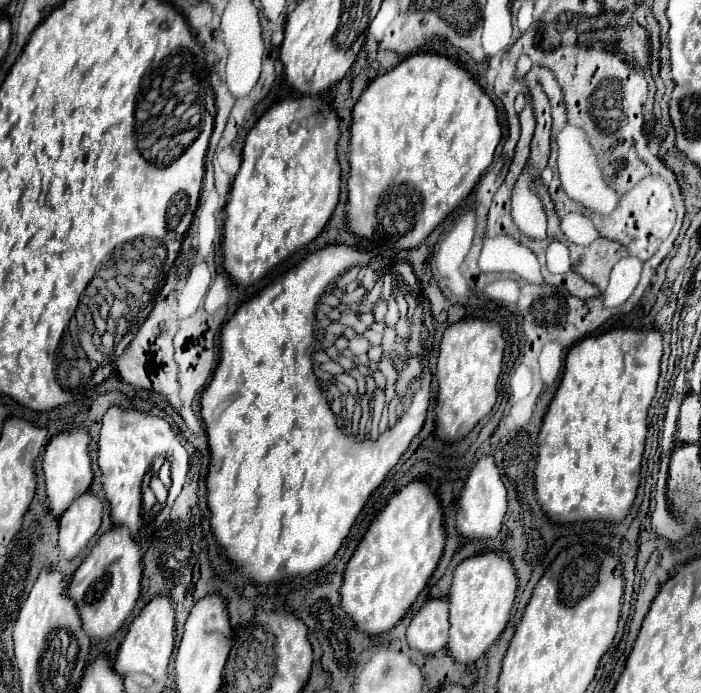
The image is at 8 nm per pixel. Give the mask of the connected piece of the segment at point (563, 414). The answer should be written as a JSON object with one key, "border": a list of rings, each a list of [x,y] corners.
{"border":[[[613,329],[597,337],[587,337],[579,341],[575,347],[569,349],[565,359],[565,371],[555,391],[553,401],[549,403],[547,415],[543,417],[543,425],[539,431],[539,463],[535,467],[535,495],[541,503],[541,509],[559,523],[575,523],[575,521],[623,521],[629,513],[637,489],[639,489],[639,473],[641,473],[641,457],[645,449],[645,435],[647,435],[647,411],[651,399],[657,389],[659,379],[659,363],[661,363],[661,333],[657,329]]]}

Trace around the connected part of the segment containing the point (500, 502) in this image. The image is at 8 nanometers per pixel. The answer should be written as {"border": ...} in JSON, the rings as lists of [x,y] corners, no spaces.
{"border":[[[491,455],[479,457],[475,467],[471,469],[465,487],[459,497],[459,513],[457,513],[457,531],[465,539],[483,539],[483,537],[497,537],[501,529],[503,515],[507,511],[507,489],[501,481],[501,475],[497,473],[495,461]]]}

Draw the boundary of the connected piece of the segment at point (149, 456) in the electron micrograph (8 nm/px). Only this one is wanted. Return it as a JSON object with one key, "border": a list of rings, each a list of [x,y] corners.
{"border":[[[109,407],[107,413],[103,415],[101,437],[99,437],[99,469],[103,473],[103,491],[111,505],[113,523],[129,527],[133,535],[137,535],[141,527],[141,481],[155,455],[163,455],[171,463],[171,481],[175,499],[185,483],[189,455],[183,449],[179,437],[173,433],[171,425],[161,417],[137,409]]]}

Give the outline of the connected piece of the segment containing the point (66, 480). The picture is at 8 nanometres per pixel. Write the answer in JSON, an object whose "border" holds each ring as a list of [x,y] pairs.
{"border":[[[79,427],[73,431],[63,431],[45,447],[43,455],[43,473],[47,481],[47,497],[49,497],[49,509],[55,517],[59,517],[73,499],[77,499],[81,493],[85,493],[93,481],[93,469],[91,469],[91,457],[89,457],[89,429]]]}

